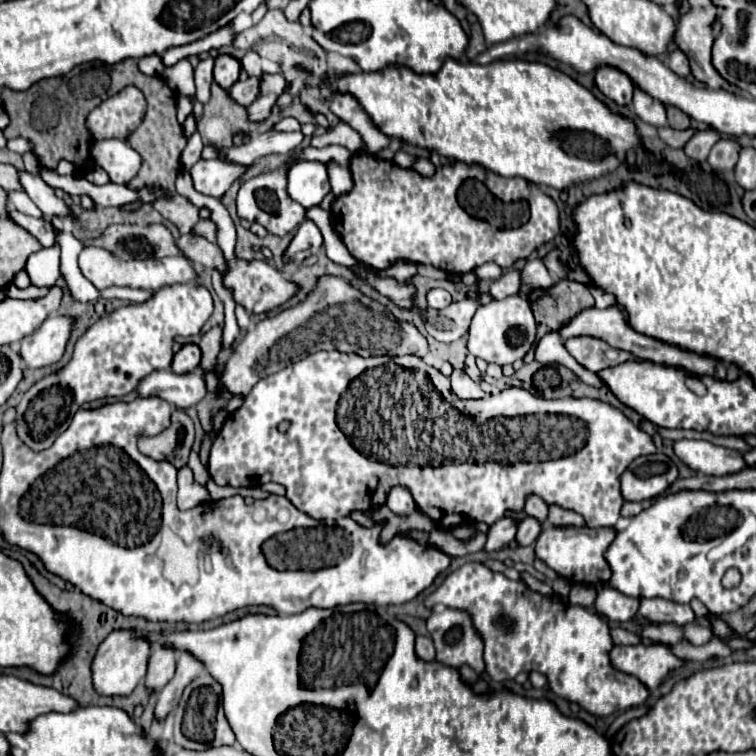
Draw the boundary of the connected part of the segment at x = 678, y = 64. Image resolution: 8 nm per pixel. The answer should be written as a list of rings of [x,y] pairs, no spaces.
[[[673,49],[673,51],[667,55],[667,67],[669,67],[671,71],[675,71],[677,75],[681,75],[681,77],[687,77],[687,75],[691,73],[689,61],[687,61],[685,53],[679,51],[679,49]]]

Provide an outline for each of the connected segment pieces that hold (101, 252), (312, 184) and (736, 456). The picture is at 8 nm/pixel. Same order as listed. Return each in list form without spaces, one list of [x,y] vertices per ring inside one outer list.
[[[83,247],[79,255],[79,269],[81,273],[97,287],[97,289],[107,289],[113,285],[119,287],[141,287],[141,289],[159,289],[159,287],[169,287],[175,283],[191,283],[191,279],[199,279],[199,273],[195,265],[185,257],[163,257],[163,259],[145,259],[145,261],[119,261],[113,257],[109,251],[101,247]]]
[[[297,161],[287,171],[287,191],[303,207],[315,207],[331,191],[327,169],[319,161]]]
[[[681,439],[675,443],[675,453],[693,471],[701,471],[705,475],[715,475],[715,477],[733,475],[747,467],[743,453],[713,445],[709,441]]]

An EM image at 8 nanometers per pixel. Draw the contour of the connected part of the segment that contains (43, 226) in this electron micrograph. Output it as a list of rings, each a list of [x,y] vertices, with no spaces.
[[[11,209],[11,219],[17,225],[21,225],[23,229],[27,229],[31,235],[35,235],[43,247],[51,247],[56,243],[55,227],[45,217],[35,219],[35,217],[29,217],[29,215],[23,215],[23,213]]]

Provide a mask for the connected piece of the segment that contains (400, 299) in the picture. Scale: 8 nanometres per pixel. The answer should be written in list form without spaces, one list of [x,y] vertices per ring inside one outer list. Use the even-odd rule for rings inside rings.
[[[353,267],[353,271],[361,273],[367,283],[371,283],[379,293],[391,297],[399,307],[407,307],[409,309],[413,305],[415,289],[409,283],[399,283],[395,279],[381,279],[373,271],[365,271],[365,269],[359,269],[359,267]]]

